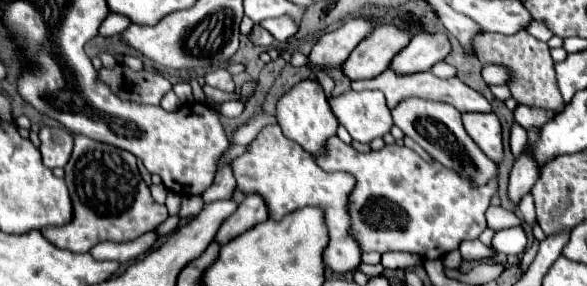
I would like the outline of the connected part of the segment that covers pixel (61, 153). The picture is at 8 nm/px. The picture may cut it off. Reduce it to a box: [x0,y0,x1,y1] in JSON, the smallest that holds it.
[39,127,73,169]

